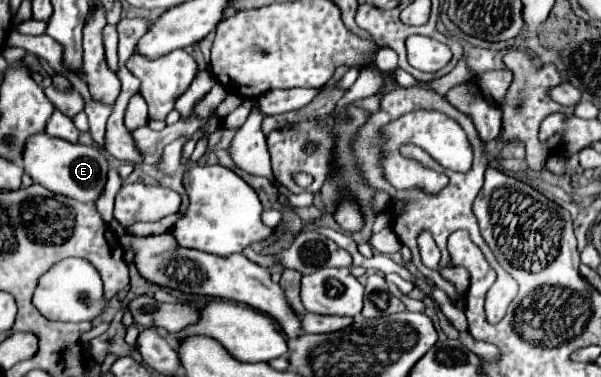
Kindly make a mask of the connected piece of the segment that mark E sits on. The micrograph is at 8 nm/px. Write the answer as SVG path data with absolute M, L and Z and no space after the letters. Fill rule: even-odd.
M44 132L34 134L34 138L26 142L26 150L22 152L22 166L36 184L80 202L94 202L102 194L108 172L108 162L102 150L96 146L72 144L62 138L50 138Z

